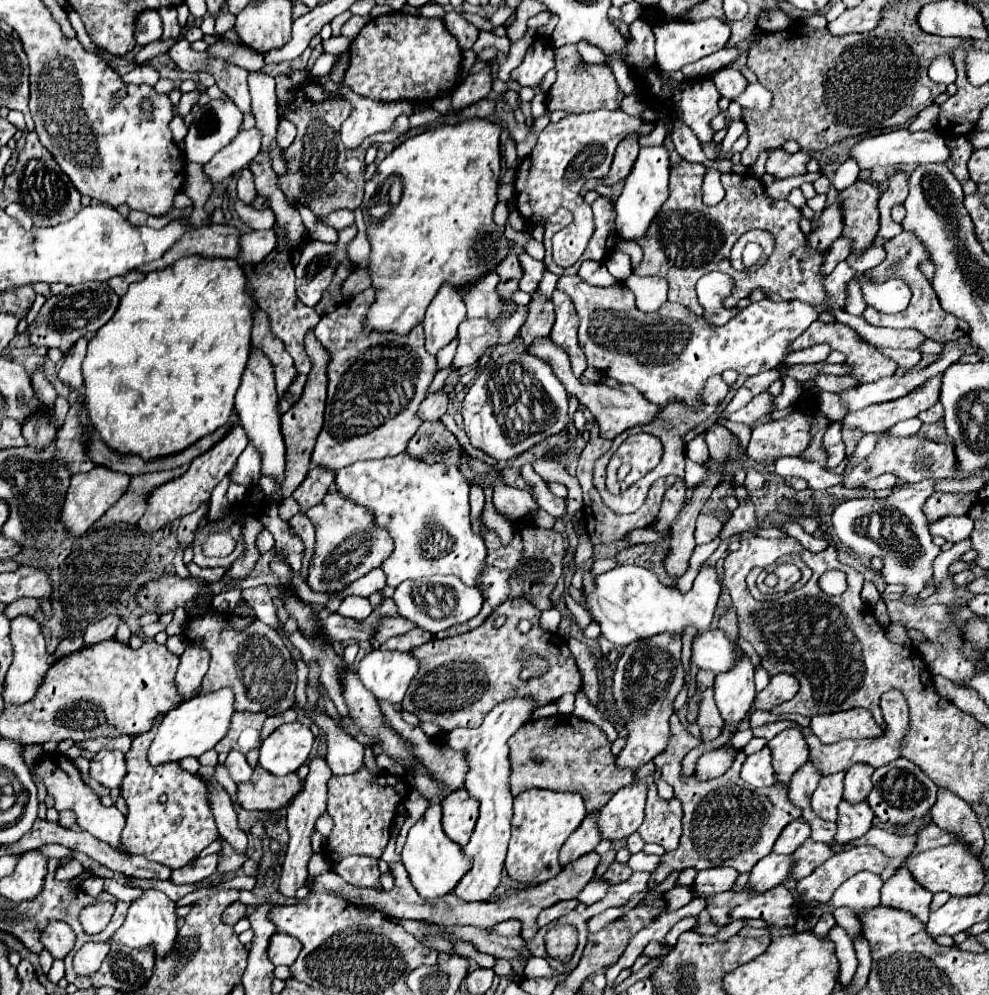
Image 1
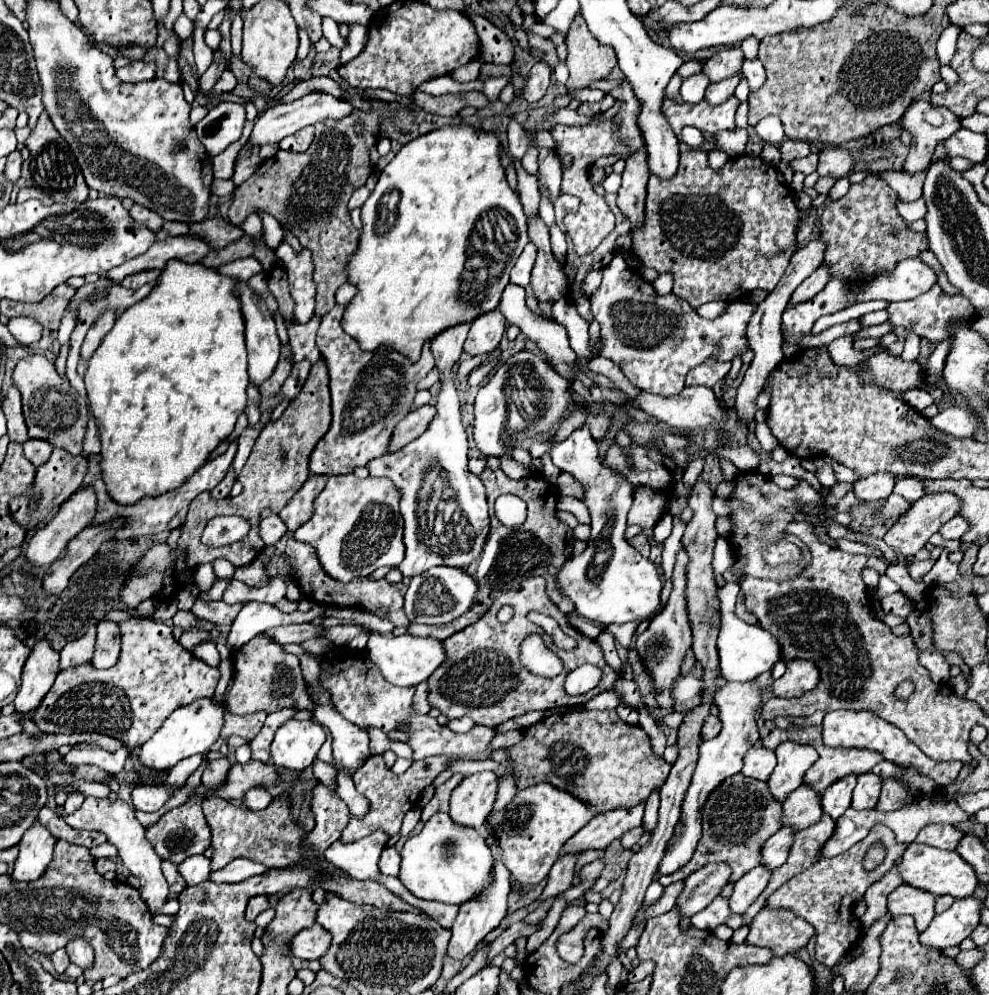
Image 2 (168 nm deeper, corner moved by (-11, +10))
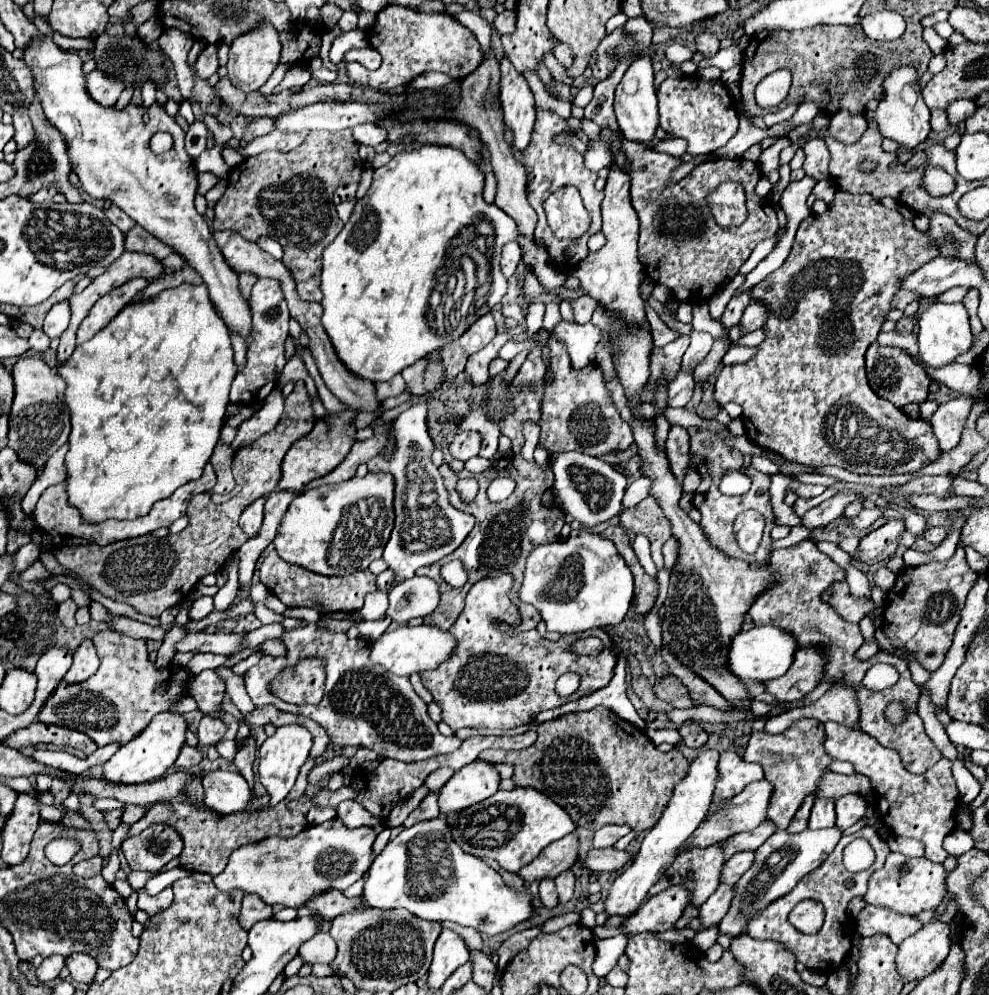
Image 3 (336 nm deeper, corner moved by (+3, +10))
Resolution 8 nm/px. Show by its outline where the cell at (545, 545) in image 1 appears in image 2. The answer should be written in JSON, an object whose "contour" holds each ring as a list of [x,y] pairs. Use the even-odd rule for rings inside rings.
{"contour":[[[488,467],[480,473],[480,479],[486,487],[486,497],[488,497],[488,507],[490,507],[490,535],[486,539],[486,547],[482,549],[482,555],[478,555],[478,559],[474,561],[474,565],[470,567],[462,567],[462,571],[470,573],[474,577],[474,581],[478,583],[478,595],[474,599],[474,607],[470,607],[470,611],[446,625],[410,625],[408,633],[416,635],[416,637],[434,637],[434,639],[448,639],[450,635],[462,631],[464,627],[472,625],[474,621],[478,621],[488,607],[492,605],[492,601],[502,595],[504,591],[508,591],[512,585],[516,585],[518,581],[532,577],[532,575],[540,575],[546,579],[546,591],[550,601],[562,611],[562,613],[570,613],[574,611],[574,605],[570,603],[568,597],[562,597],[562,593],[558,591],[556,585],[556,573],[558,567],[572,555],[572,545],[574,545],[574,537],[572,531],[568,529],[568,525],[564,525],[558,517],[556,517],[556,503],[558,503],[558,489],[548,483],[540,473],[532,471],[528,477],[512,481],[504,475],[502,469],[490,471]],[[510,493],[520,497],[526,505],[528,505],[528,517],[526,521],[518,527],[518,529],[510,529],[504,527],[496,515],[494,515],[494,501],[496,497]]]}

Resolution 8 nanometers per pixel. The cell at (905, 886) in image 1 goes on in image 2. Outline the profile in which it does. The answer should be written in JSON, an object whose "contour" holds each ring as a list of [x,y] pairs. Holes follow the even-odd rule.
{"contour":[[[900,885],[890,897],[888,897],[888,913],[892,917],[898,915],[912,915],[916,921],[916,929],[922,933],[932,917],[934,917],[934,895],[908,887],[908,885]]]}

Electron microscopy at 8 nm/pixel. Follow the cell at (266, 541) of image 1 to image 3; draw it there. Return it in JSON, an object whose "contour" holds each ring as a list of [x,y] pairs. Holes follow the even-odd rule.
{"contour":[[[266,497],[256,499],[256,501],[254,501],[252,505],[248,505],[248,507],[244,509],[244,513],[240,515],[240,527],[242,527],[242,531],[244,531],[248,537],[256,537],[256,533],[258,533],[260,527],[262,527],[264,503],[266,503]]]}

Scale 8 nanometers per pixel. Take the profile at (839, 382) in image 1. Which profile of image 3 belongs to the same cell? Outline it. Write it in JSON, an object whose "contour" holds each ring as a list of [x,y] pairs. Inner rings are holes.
{"contour":[[[872,343],[868,347],[868,351],[866,351],[866,373],[868,373],[870,387],[880,397],[892,401],[900,409],[904,405],[908,405],[908,403],[922,403],[922,401],[926,401],[930,379],[928,379],[926,371],[924,371],[924,367],[914,363],[910,355],[906,355],[904,351],[900,351],[896,347],[882,347],[878,343]]]}

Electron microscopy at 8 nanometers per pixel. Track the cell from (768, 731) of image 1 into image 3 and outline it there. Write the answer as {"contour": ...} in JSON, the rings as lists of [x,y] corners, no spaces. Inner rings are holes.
{"contour":[[[800,719],[796,725],[792,725],[780,735],[768,735],[764,731],[756,731],[750,735],[748,747],[744,751],[744,759],[760,763],[764,767],[764,775],[774,785],[774,795],[768,807],[768,819],[772,819],[776,827],[786,829],[790,819],[804,803],[804,799],[808,795],[812,797],[818,795],[818,787],[820,787],[818,783],[824,777],[824,773],[830,771],[830,763],[832,763],[832,757],[826,755],[822,747],[824,738],[824,725],[814,719],[806,719],[806,721]]]}

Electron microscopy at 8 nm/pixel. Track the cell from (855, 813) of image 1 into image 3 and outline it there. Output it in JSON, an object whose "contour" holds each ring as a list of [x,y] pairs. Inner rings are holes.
{"contour":[[[836,825],[828,829],[820,829],[820,831],[806,829],[800,835],[790,835],[788,831],[776,831],[772,839],[768,839],[762,847],[758,847],[754,865],[736,883],[736,897],[732,899],[732,907],[724,915],[724,919],[718,923],[720,933],[728,933],[730,937],[744,933],[748,915],[756,915],[756,911],[766,907],[768,901],[778,899],[780,895],[786,895],[804,875],[820,867],[828,859],[828,855],[834,851],[842,833],[844,831]]]}

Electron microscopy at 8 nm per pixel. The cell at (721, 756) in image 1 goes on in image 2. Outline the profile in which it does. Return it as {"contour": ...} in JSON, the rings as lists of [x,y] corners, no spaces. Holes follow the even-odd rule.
{"contour":[[[728,681],[722,689],[716,691],[714,703],[720,713],[718,717],[722,721],[722,731],[718,737],[700,743],[700,757],[698,757],[690,787],[686,791],[682,807],[680,807],[682,833],[678,835],[678,839],[674,843],[670,843],[666,847],[666,853],[656,869],[658,877],[670,875],[690,861],[690,857],[694,855],[694,849],[698,845],[698,839],[702,837],[702,807],[704,807],[706,799],[710,797],[710,791],[714,791],[714,787],[718,787],[718,783],[722,783],[724,779],[740,773],[744,753],[760,739],[758,727],[756,727],[756,715],[760,709],[760,687],[756,681],[748,681],[748,683]]]}

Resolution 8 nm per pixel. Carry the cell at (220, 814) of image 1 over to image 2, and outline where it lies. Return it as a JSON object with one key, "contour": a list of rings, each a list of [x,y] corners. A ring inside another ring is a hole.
{"contour":[[[220,757],[220,759],[214,759],[214,761],[206,761],[204,775],[202,775],[202,783],[206,787],[210,787],[210,789],[220,787],[226,781],[228,769],[230,769],[230,763],[228,763],[226,757]]]}

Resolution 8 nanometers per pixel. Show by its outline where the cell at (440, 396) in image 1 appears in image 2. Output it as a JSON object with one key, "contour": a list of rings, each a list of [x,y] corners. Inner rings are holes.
{"contour":[[[424,405],[424,407],[416,409],[416,411],[408,413],[398,423],[398,427],[394,429],[394,435],[390,439],[390,451],[388,453],[394,453],[394,451],[406,447],[406,443],[410,443],[416,437],[420,437],[426,431],[426,425],[432,421],[434,415],[436,415],[436,411],[434,411],[432,405]]]}

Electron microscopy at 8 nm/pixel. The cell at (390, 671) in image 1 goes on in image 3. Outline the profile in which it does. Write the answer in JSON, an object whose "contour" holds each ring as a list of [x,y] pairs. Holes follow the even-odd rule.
{"contour":[[[418,625],[418,627],[398,627],[394,631],[386,631],[378,641],[374,641],[372,651],[370,651],[370,661],[382,665],[386,671],[394,675],[406,675],[410,677],[412,673],[422,673],[428,669],[436,669],[448,655],[454,651],[456,641],[448,631],[440,631],[436,627],[428,625]]]}

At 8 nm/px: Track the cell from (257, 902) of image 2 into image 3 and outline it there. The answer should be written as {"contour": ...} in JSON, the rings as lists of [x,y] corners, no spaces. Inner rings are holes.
{"contour":[[[246,893],[242,899],[242,909],[240,909],[240,917],[238,917],[240,925],[244,929],[250,929],[254,923],[268,919],[268,917],[272,917],[272,907],[266,905],[260,897]]]}

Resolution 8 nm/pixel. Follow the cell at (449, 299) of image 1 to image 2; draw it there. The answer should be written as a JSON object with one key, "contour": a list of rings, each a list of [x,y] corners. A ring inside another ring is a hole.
{"contour":[[[468,323],[450,327],[430,343],[436,369],[440,373],[440,393],[432,401],[436,415],[430,421],[426,433],[408,443],[404,449],[382,455],[366,465],[372,477],[388,477],[402,491],[400,513],[404,517],[406,555],[398,569],[404,577],[422,575],[436,565],[462,567],[472,563],[480,555],[490,531],[484,485],[478,475],[468,471],[468,441],[460,421],[460,403],[454,387],[454,367],[462,357],[462,345],[466,341],[468,329]],[[426,495],[450,497],[444,497],[436,503],[426,503]]]}

